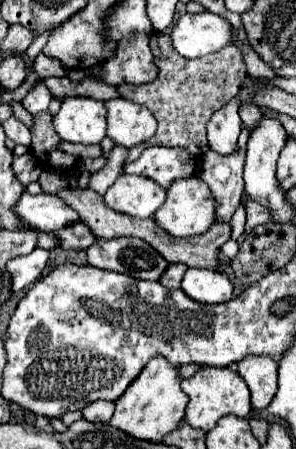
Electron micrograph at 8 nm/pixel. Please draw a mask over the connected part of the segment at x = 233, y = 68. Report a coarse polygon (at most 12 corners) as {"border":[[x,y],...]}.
{"border":[[152,34],[158,78],[122,98],[158,120],[148,146],[208,150],[206,124],[248,76],[232,44],[190,60]]}

